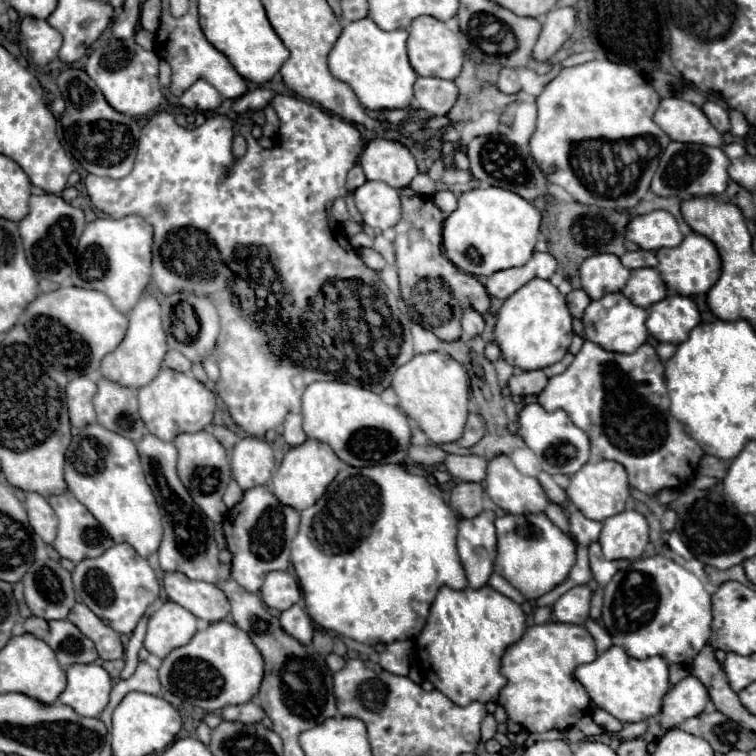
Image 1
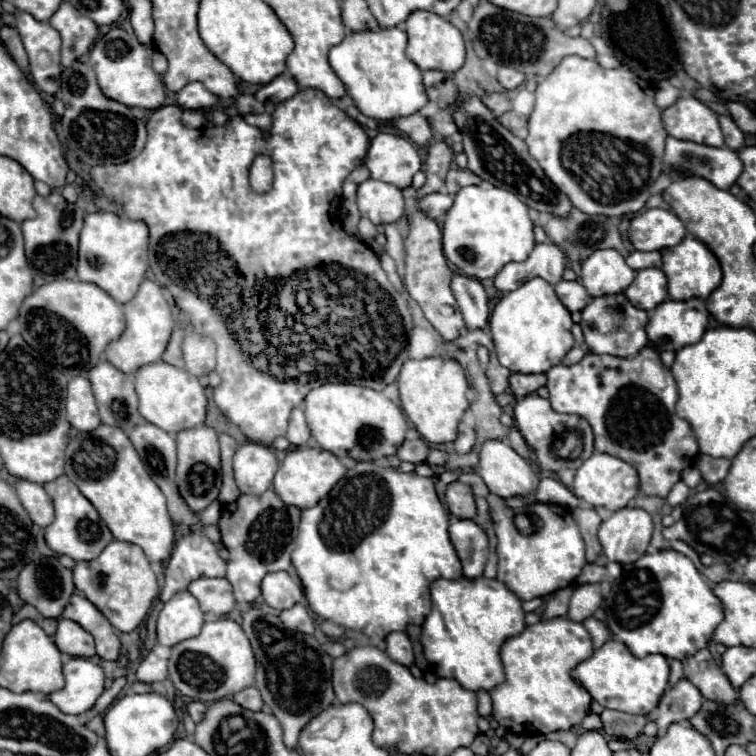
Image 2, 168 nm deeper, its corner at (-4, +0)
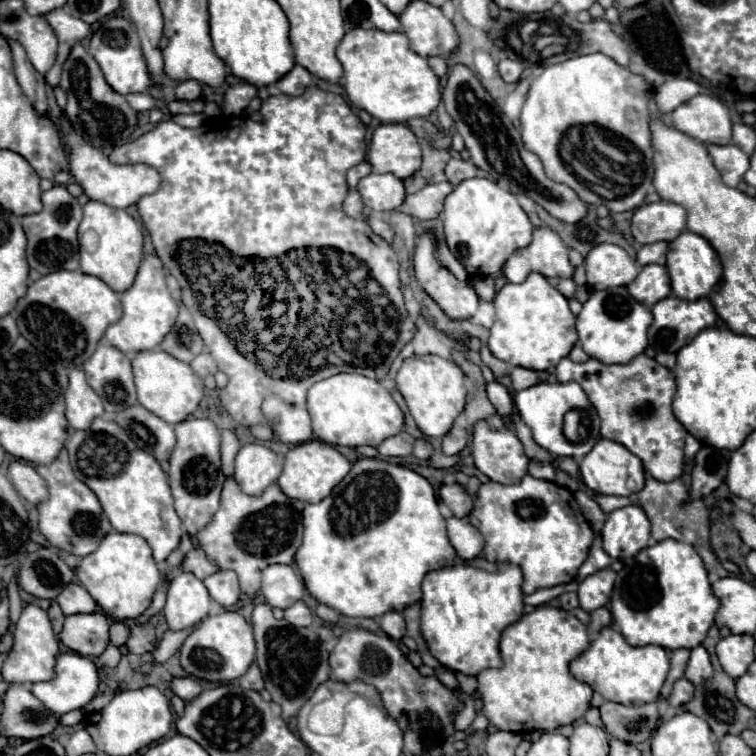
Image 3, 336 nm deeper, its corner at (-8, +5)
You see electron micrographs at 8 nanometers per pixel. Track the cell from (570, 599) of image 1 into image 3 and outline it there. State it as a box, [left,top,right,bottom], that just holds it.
[578,569,616,611]

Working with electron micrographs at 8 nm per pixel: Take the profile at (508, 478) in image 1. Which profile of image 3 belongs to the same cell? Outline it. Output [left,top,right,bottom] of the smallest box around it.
[472,415,528,483]

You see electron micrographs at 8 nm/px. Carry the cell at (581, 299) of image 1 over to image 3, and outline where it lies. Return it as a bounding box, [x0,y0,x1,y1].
[548,277,576,297]

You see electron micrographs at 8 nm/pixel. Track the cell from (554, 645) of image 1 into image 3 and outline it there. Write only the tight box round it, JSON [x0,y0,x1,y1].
[476,605,592,733]

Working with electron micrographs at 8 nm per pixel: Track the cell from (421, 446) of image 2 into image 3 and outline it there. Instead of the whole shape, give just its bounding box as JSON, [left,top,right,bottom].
[376,431,414,457]

